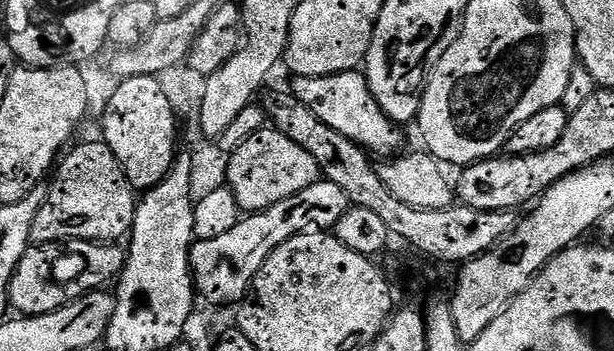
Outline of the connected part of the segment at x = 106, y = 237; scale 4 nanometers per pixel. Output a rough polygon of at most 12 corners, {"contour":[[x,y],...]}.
{"contour":[[104,142],[75,143],[32,222],[35,245],[118,242],[136,190]]}

